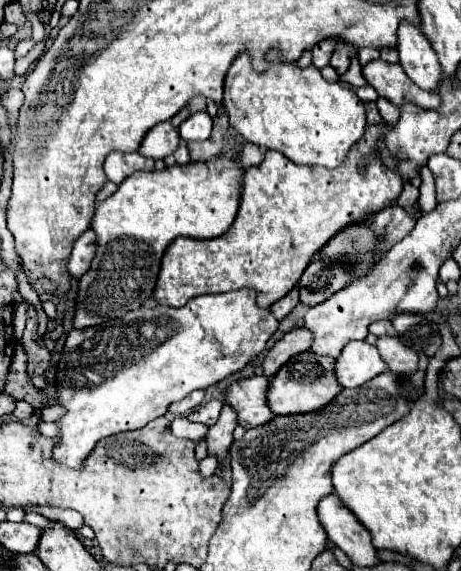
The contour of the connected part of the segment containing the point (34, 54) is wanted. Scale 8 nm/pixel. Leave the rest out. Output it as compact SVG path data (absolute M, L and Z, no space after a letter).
M45 40L41 41L40 44L36 44L24 58L18 58L16 60L16 76L22 76L30 70L30 66L40 58L40 54L44 52L45 49Z

